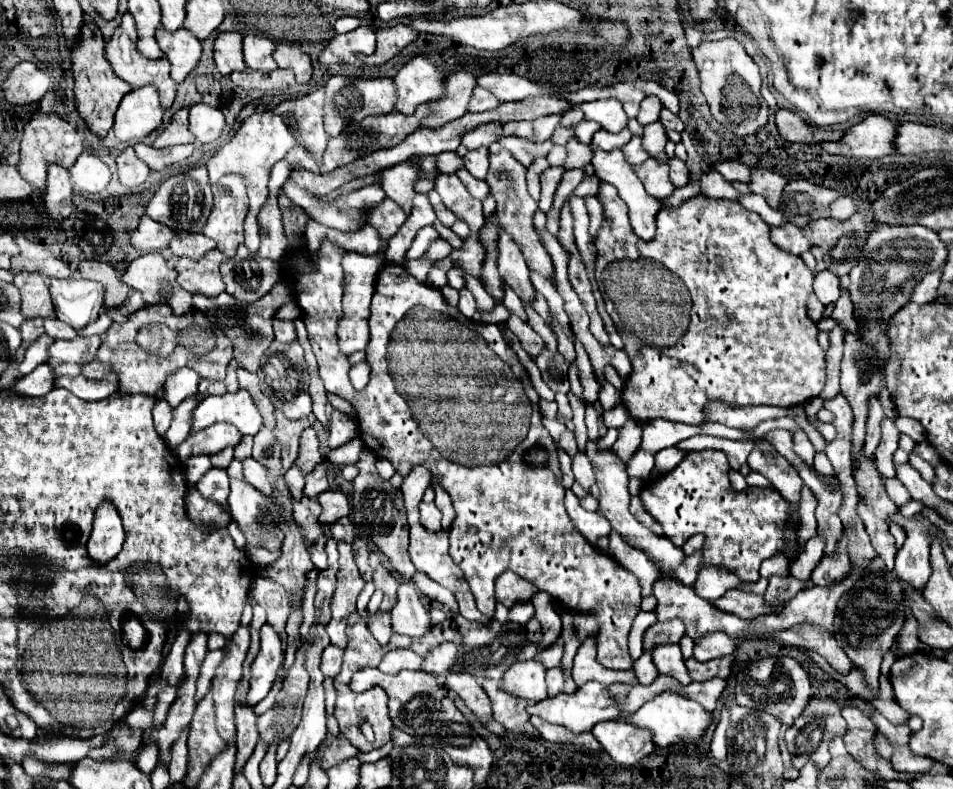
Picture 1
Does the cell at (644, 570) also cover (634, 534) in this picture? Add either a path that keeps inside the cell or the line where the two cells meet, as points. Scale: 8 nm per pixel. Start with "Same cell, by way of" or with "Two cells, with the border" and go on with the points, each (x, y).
Two cells, with the border (611, 530), (616, 530), (624, 538), (624, 541), (645, 553), (646, 557), (657, 565), (660, 579)

